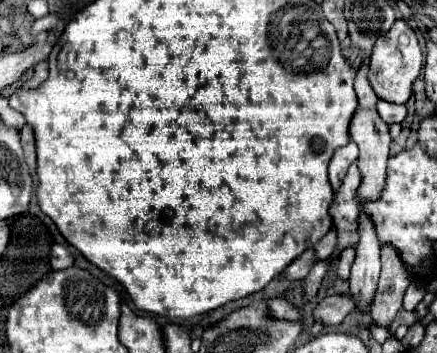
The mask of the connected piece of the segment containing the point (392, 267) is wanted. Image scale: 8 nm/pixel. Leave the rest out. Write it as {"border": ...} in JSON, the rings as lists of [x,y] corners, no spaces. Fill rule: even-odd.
{"border":[[[389,245],[381,247],[381,261],[383,261],[383,271],[381,271],[377,295],[371,305],[369,315],[377,325],[389,329],[389,323],[401,309],[405,289],[409,287],[411,281],[409,281],[407,273],[403,271],[403,263],[397,257],[393,247],[389,247]]]}

